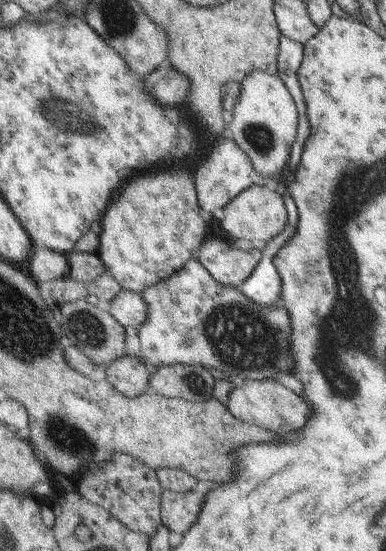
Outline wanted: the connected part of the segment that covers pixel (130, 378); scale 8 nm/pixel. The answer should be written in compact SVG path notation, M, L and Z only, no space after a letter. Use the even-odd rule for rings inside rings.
M126 356L105 368L104 375L129 398L137 398L152 388L154 369L139 357Z

